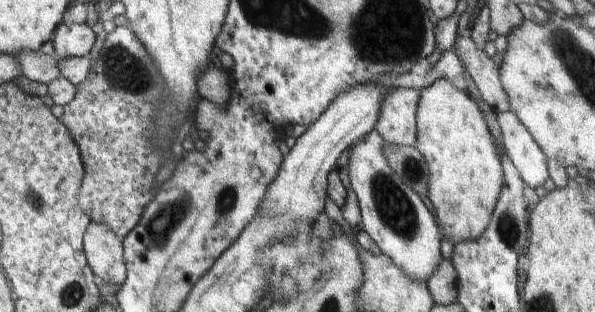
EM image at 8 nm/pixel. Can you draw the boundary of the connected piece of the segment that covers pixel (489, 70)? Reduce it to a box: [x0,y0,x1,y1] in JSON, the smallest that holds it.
[452,34,510,114]

